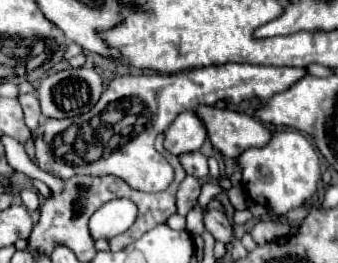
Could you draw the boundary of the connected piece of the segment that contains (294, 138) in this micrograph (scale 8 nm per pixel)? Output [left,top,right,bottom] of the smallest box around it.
[238,129,320,215]

